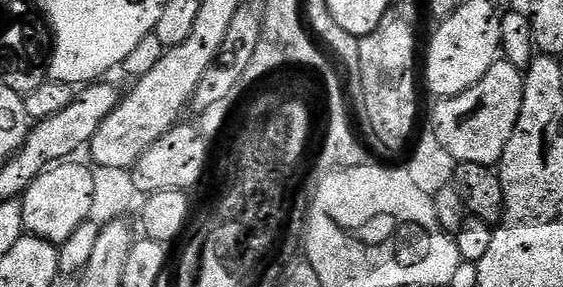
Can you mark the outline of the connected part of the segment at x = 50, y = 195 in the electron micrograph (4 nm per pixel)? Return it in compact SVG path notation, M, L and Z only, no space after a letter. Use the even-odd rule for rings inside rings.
M57 162L46 168L30 182L20 197L24 231L58 246L67 242L67 238L71 238L71 234L75 234L75 230L89 219L94 201L94 169L88 163L69 163L73 162Z

